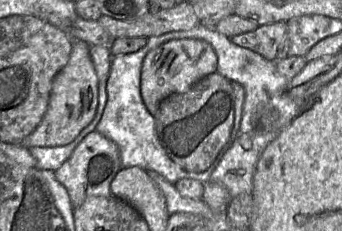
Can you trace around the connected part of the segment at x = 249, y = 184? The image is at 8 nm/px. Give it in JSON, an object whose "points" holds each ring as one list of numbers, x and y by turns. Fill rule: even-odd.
{"points":[[199,24,191,30,173,31,158,37,150,37,144,46,149,53,158,44,169,40,199,39,209,43,218,58,217,73,243,86,245,99,239,132,225,149,215,165,210,182,226,188,230,198,253,191,253,177,257,162,268,146,290,122,300,113,304,102,294,100,288,94,290,80,279,73,276,62,269,61,247,48,240,47,211,26]]}

